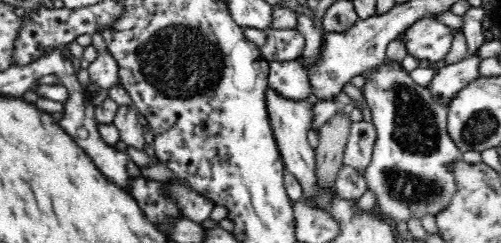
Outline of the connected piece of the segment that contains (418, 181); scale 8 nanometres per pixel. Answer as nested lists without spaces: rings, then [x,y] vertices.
[[[392,62],[378,68],[366,70],[363,74],[365,84],[361,92],[370,108],[372,125],[377,138],[371,154],[371,162],[364,172],[368,189],[376,195],[376,213],[394,224],[398,220],[407,222],[411,216],[421,220],[424,214],[441,213],[450,206],[456,187],[452,174],[454,163],[462,161],[462,152],[450,138],[447,127],[447,105],[436,102],[427,87],[416,83],[413,74],[405,72],[402,67]]]

